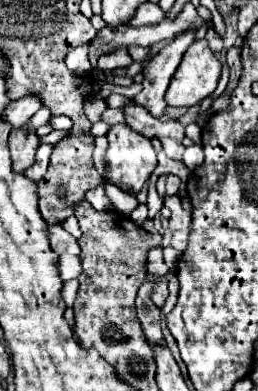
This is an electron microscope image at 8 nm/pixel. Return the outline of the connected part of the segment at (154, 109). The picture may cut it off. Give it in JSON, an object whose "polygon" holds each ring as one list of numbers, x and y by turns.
{"polygon":[[194,33,176,37,168,47,164,47,144,67,144,81,142,81,144,89,142,89,140,95,134,97,134,101,138,105,142,105,152,117,162,117,162,113,166,109,164,93,168,89,168,83,170,83,172,75,176,73,176,69,182,61,184,51,188,49,188,45,192,41,194,41]]}

